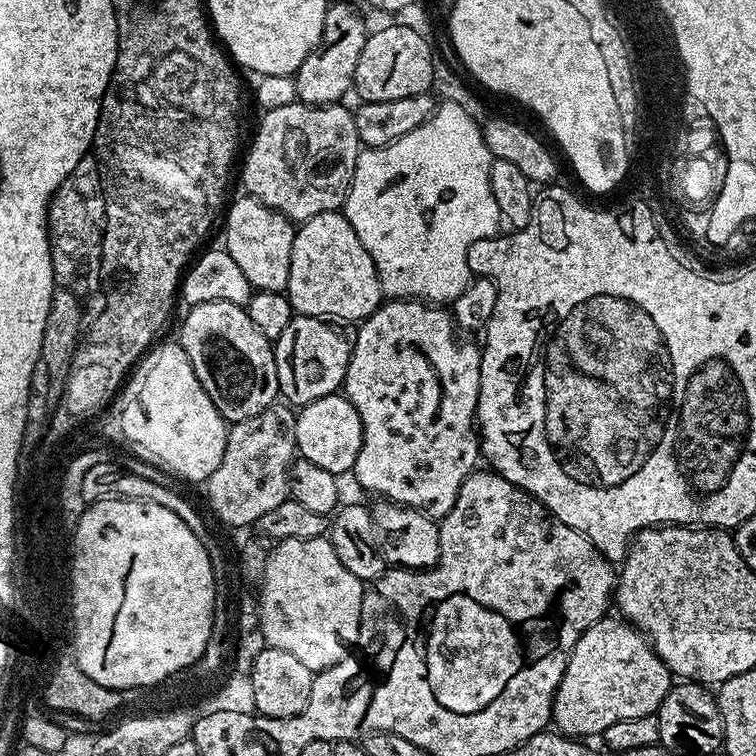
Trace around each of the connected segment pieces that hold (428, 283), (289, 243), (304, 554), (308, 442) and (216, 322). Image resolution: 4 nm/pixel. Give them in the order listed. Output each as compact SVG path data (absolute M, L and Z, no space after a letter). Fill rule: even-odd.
M441 103L436 111L418 130L410 130L402 138L390 142L382 148L364 148L360 157L356 160L356 169L352 185L348 191L348 196L344 200L343 213L344 217L354 226L354 234L358 234L358 242L366 246L366 254L376 264L376 273L380 283L381 293L388 298L403 298L405 300L419 300L421 302L431 302L436 306L444 306L449 302L456 300L466 290L470 282L470 273L468 270L468 251L474 242L479 240L490 240L497 235L502 228L502 217L498 210L498 202L494 202L492 191L490 190L490 166L494 157L492 152L486 146L482 128L472 120L466 111L456 104Z
M240 194L230 204L227 205L228 217L224 220L223 251L234 258L234 263L242 269L242 274L246 274L256 292L284 292L290 278L290 254L296 237L293 221L247 194Z
M319 536L279 541L269 551L260 590L260 630L265 636L267 647L294 654L294 658L298 658L298 662L302 662L302 666L306 666L312 673L323 672L324 669L342 662L342 658L349 655L350 649L360 640L360 611L366 584L365 581L354 578L354 574L350 574L350 570L342 566L342 558L334 554L331 539Z
M343 394L323 396L303 405L296 418L296 446L303 459L314 462L314 466L322 466L322 470L337 478L343 477L343 472L351 473L362 446L362 422L358 410L354 410Z
M219 300L218 302L193 304L187 311L188 313L185 314L184 321L180 324L178 343L186 350L190 362L194 366L194 374L198 374L198 382L202 382L202 390L206 390L206 394L210 394L210 402L214 402L218 414L222 414L222 418L229 425L234 425L246 418L254 418L254 414L262 414L262 410L266 410L271 404L277 403L280 396L280 387L278 386L278 370L276 369L276 350L273 341L268 340L266 334L262 334L262 330L258 330L258 326L254 326L254 322L250 322L250 314L247 307L235 304L234 302L222 302Z

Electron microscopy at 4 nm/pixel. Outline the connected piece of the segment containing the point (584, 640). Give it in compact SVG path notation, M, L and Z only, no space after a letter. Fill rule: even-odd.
M623 618L615 619L594 622L568 655L562 682L552 699L551 723L569 738L599 737L614 722L653 715L672 689L672 671L652 651L644 633Z

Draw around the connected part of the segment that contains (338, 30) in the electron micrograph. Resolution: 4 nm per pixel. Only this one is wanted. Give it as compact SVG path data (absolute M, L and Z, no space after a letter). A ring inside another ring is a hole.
M329 3L320 44L310 54L306 54L306 62L302 62L302 66L294 73L296 100L317 106L341 103L345 99L343 96L353 91L352 79L358 70L362 46L366 46L368 38L360 8L356 9L352 4Z

